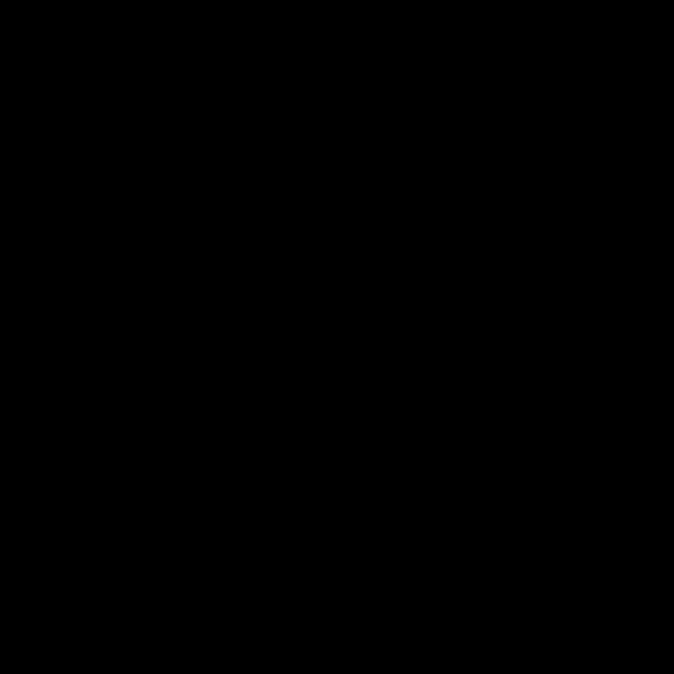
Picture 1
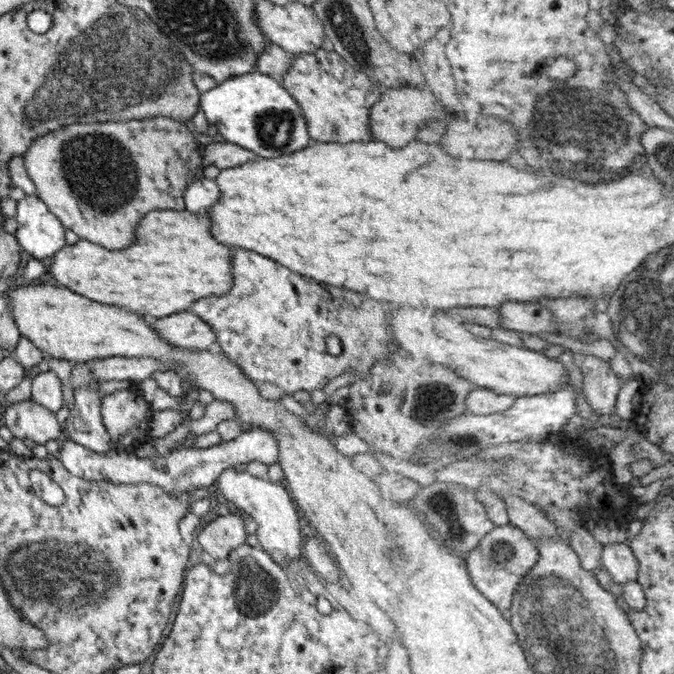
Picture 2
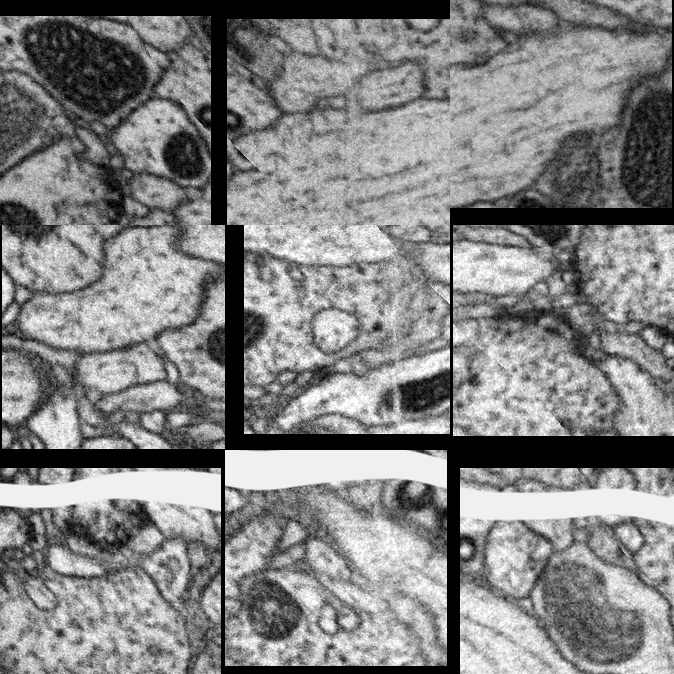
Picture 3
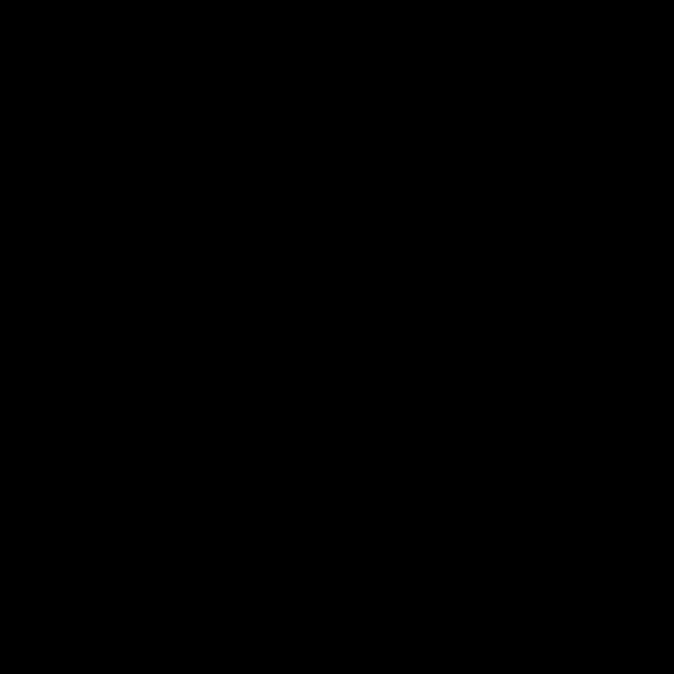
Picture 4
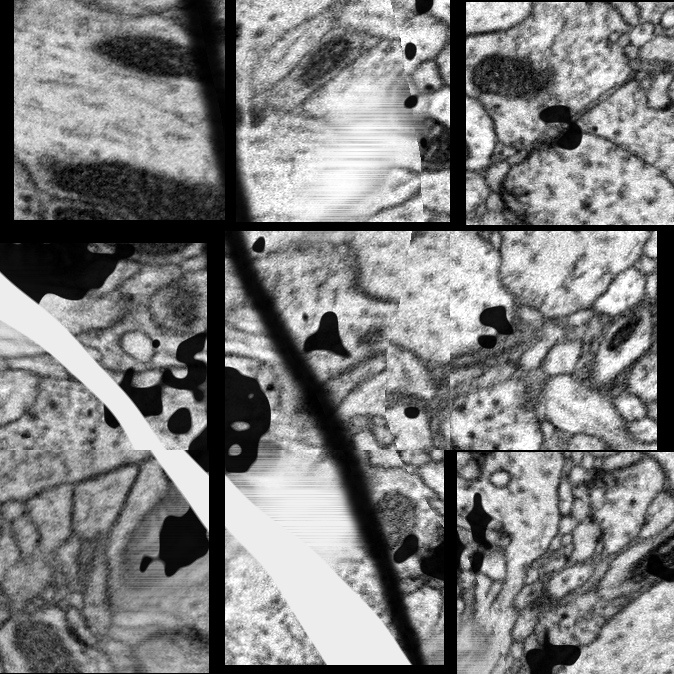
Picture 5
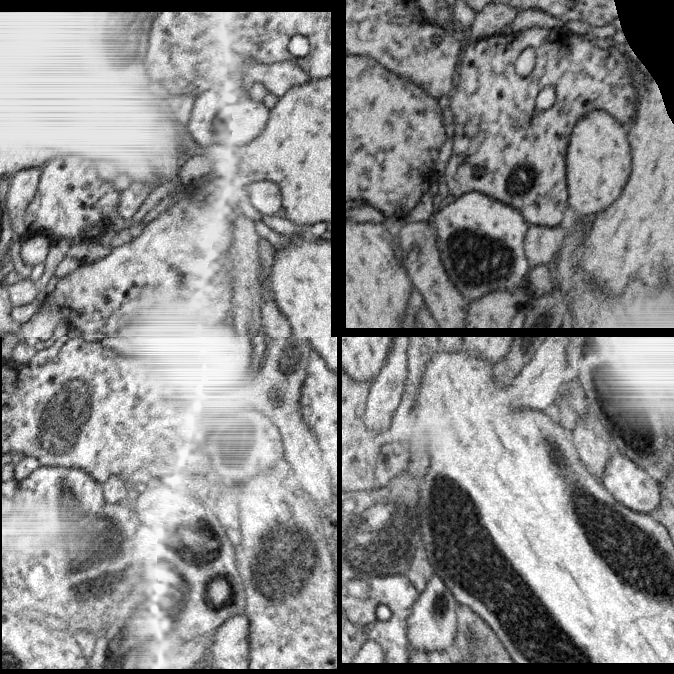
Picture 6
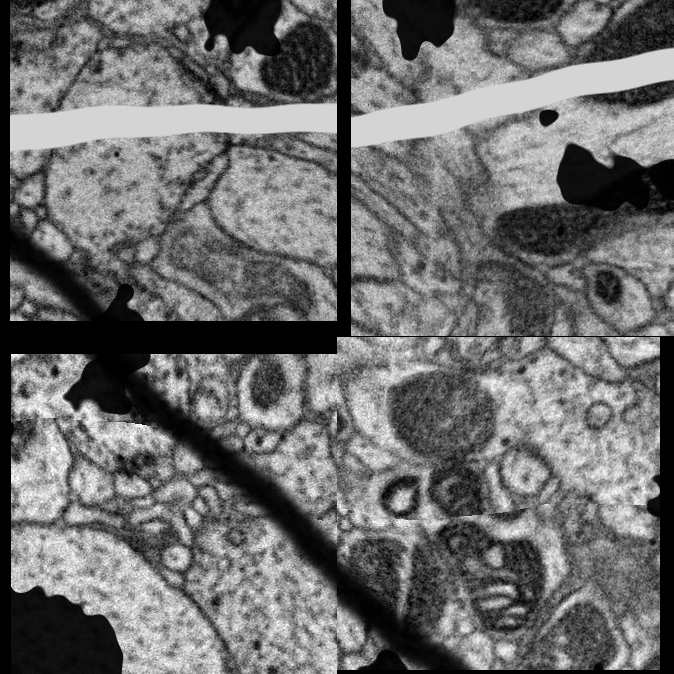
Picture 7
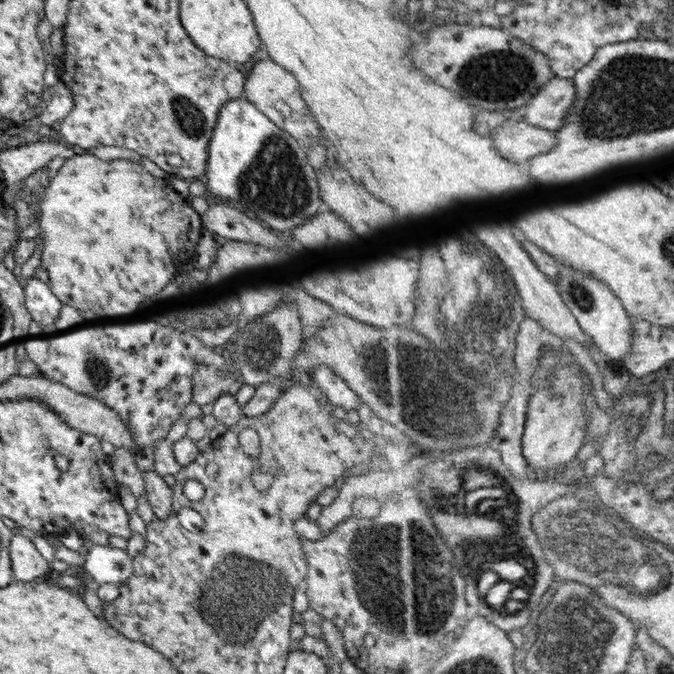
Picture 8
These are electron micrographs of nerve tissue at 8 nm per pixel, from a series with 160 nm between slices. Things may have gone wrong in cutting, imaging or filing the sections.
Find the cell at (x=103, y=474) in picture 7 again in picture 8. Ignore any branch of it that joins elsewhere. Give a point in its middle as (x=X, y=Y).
(x=26, y=565)

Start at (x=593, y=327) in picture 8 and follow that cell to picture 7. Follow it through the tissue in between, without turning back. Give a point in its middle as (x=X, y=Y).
(x=620, y=296)

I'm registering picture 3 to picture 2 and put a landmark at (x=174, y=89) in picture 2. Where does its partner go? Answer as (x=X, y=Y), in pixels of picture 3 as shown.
(x=62, y=133)

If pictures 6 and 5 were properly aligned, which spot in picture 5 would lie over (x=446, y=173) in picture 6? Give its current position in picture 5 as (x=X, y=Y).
(x=517, y=144)

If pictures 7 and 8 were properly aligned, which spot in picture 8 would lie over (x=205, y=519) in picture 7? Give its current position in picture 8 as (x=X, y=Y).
(x=134, y=574)

